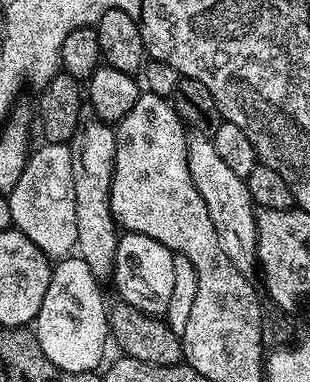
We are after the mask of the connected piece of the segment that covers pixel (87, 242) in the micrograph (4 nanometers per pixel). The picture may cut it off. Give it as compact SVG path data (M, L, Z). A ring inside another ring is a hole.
M97 117L83 118L78 131L70 139L72 153L72 185L76 189L77 254L92 269L99 281L111 278L114 269L120 228L110 212L110 186L116 157L116 131L111 124Z

